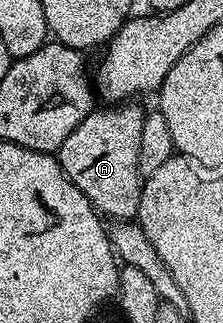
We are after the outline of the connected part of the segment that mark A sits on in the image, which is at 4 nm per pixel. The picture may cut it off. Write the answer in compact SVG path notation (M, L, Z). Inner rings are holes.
M110 104L101 110L95 108L87 114L56 151L62 171L84 192L99 215L110 220L134 220L142 195L143 179L138 173L140 128L143 127L144 110L138 104Z

